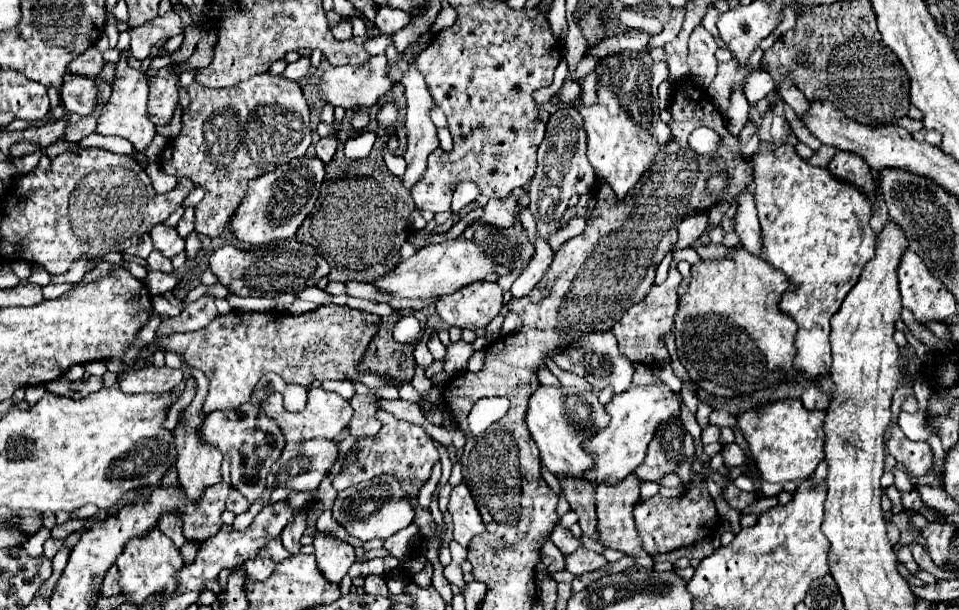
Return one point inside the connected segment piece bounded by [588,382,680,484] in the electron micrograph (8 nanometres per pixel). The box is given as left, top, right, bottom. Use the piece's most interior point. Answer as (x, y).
(634, 416)

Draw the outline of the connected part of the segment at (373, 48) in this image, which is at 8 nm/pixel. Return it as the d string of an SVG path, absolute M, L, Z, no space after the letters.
M378 36L378 38L374 38L374 40L366 40L364 42L364 50L370 54L370 56L376 56L376 54L382 54L384 50L386 50L386 46L390 46L392 44L392 38L388 38L388 36Z

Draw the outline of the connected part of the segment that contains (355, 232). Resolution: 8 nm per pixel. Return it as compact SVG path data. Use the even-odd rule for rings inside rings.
M376 142L368 158L362 158L358 162L350 162L350 166L326 166L326 178L322 184L320 198L314 206L314 212L302 222L302 226L296 232L296 238L300 242L312 244L330 264L330 282L374 282L388 274L398 262L398 250L400 244L410 234L410 212L416 208L414 200L408 190L404 190L402 180L394 174L390 174L384 168L382 160L382 148Z

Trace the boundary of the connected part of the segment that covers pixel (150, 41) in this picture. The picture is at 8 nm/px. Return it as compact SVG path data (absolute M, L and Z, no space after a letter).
M168 12L164 16L158 16L138 28L128 28L130 32L130 54L138 60L144 60L150 56L150 50L158 44L158 40L184 34L184 24L178 12Z

